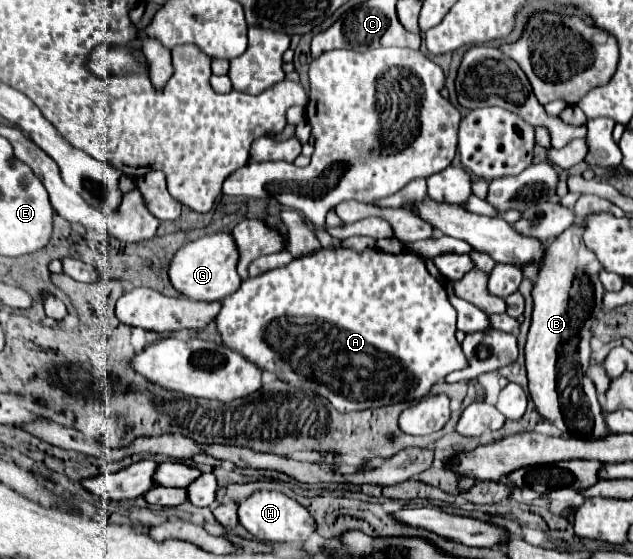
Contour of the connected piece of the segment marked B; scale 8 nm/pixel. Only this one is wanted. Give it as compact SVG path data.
M574 221L566 233L558 235L546 247L546 257L532 289L534 313L526 343L528 389L536 411L562 433L590 439L610 433L602 409L596 403L596 387L586 375L592 353L592 323L602 309L604 297L604 285L598 277L600 271L600 261L582 241L582 221Z

